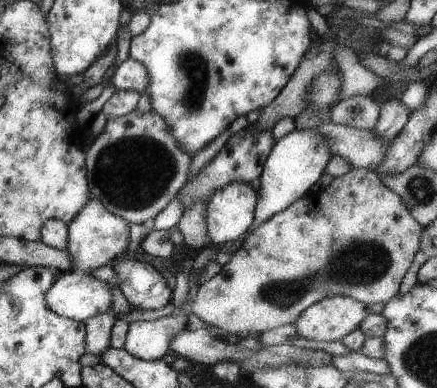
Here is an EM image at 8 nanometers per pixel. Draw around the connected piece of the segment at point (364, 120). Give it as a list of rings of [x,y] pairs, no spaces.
[[[355,95],[337,101],[328,112],[328,120],[336,125],[371,131],[378,118],[379,106],[367,96]]]

